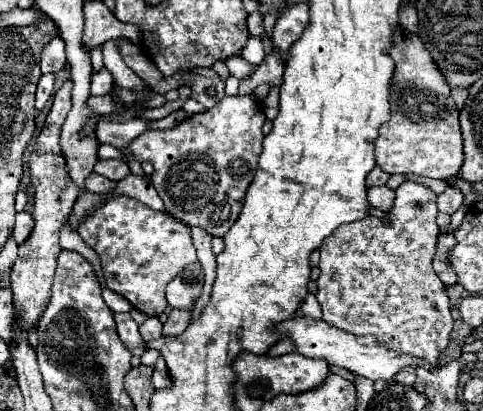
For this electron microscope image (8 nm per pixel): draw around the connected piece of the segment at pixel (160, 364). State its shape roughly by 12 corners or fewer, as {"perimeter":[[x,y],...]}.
{"perimeter":[[164,358],[154,364],[152,384],[156,390],[170,386]]}

